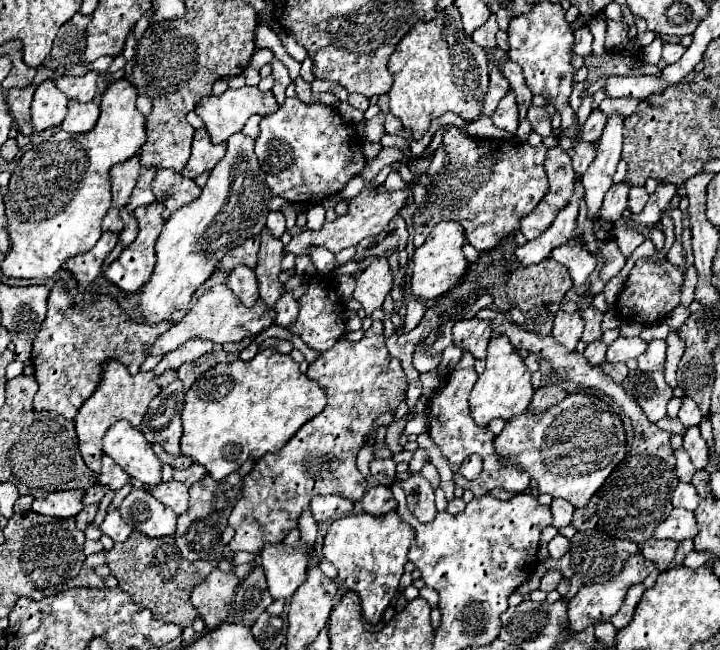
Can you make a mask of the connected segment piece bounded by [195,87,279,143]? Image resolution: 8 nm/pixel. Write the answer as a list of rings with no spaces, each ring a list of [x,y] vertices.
[[[241,87],[241,89],[227,89],[223,95],[207,95],[203,97],[197,107],[195,107],[195,113],[203,119],[205,123],[205,129],[211,137],[213,143],[223,143],[227,141],[233,133],[241,131],[243,125],[247,123],[247,119],[251,115],[269,115],[269,113],[275,113],[277,111],[277,101],[273,97],[273,93],[263,93],[257,89],[257,87]]]

